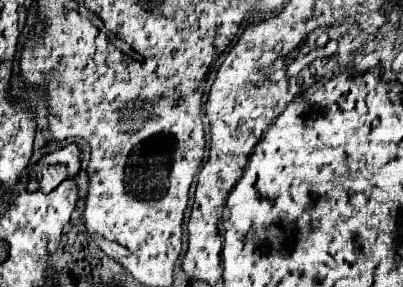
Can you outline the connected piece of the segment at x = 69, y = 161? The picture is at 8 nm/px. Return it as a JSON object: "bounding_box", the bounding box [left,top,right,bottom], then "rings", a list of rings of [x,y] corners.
{"bounding_box":[28,145,80,193],"rings":[[[68,145],[38,161],[36,181],[28,183],[28,191],[50,193],[64,179],[74,177],[78,171],[80,171],[80,149],[76,145]]]}

